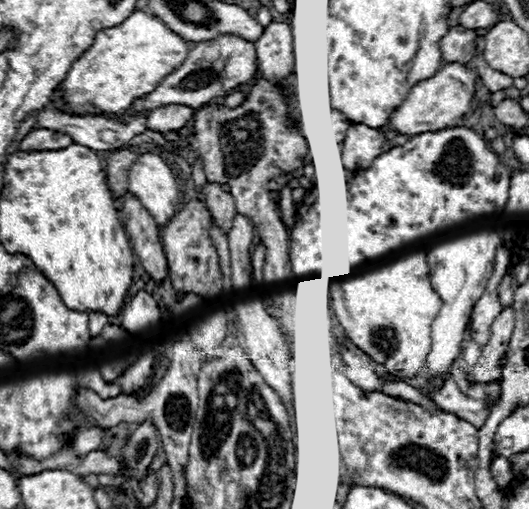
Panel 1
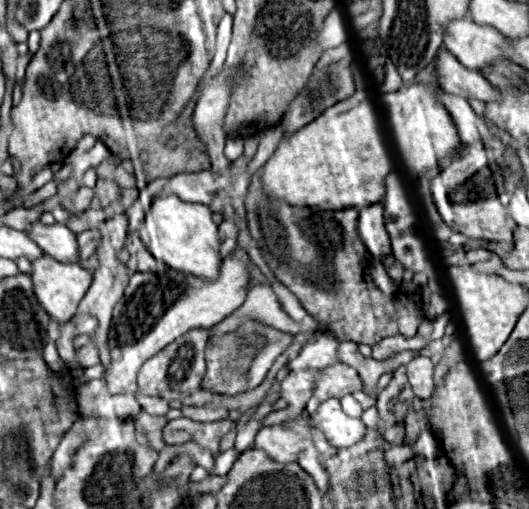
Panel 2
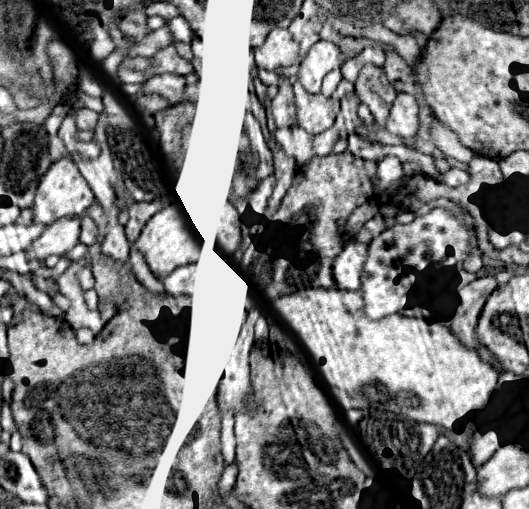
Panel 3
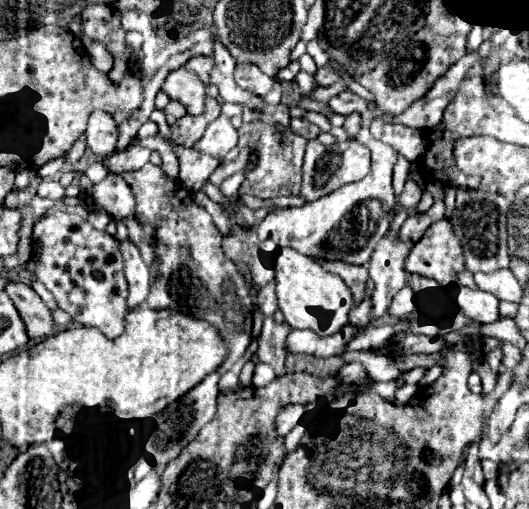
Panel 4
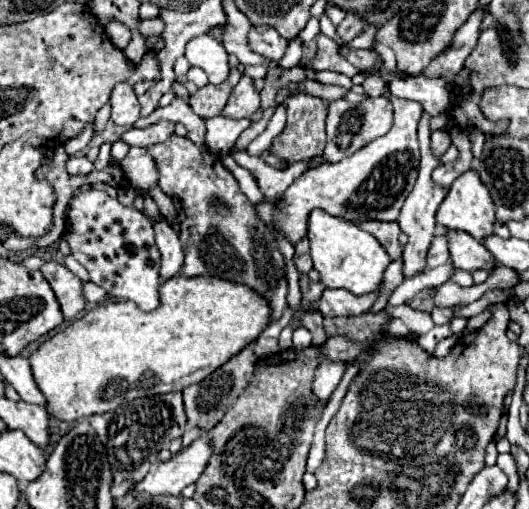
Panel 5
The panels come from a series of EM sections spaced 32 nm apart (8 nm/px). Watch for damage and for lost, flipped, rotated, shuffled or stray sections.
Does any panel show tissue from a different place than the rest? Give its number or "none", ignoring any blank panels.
1

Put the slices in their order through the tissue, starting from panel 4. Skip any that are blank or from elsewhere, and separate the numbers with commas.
4, 5, 2, 3

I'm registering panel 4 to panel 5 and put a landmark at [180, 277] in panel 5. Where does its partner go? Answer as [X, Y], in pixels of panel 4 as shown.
[146, 307]

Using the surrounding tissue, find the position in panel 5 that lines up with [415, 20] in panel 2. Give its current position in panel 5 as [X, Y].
[76, 482]

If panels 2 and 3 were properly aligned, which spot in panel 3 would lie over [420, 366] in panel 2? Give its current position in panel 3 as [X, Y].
[404, 126]

